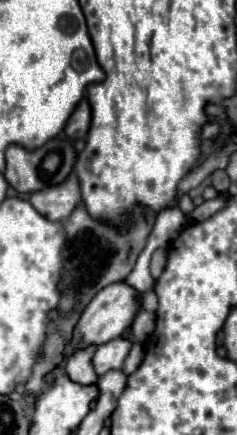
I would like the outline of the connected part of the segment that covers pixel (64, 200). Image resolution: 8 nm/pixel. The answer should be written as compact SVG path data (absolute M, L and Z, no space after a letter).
M71 173L61 185L31 193L29 201L49 221L67 219L73 213L73 209L81 203L81 193L75 173Z

